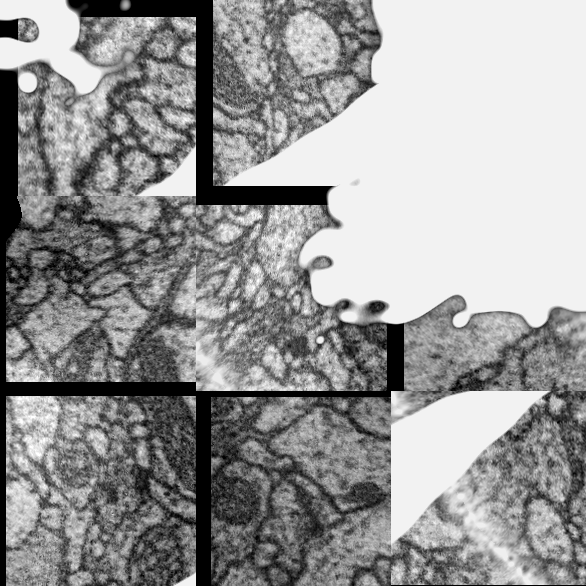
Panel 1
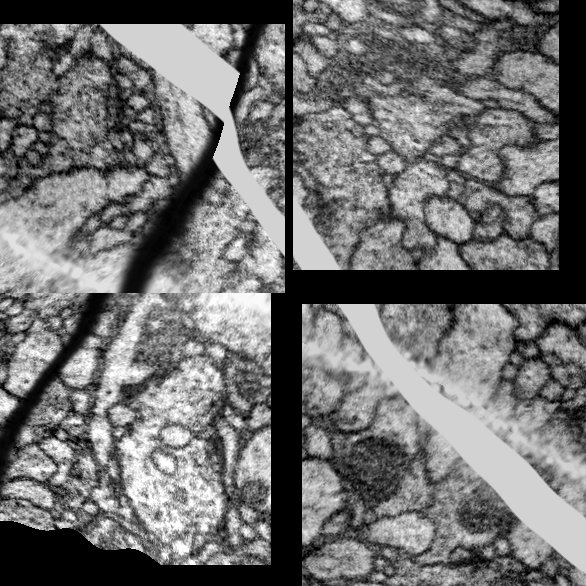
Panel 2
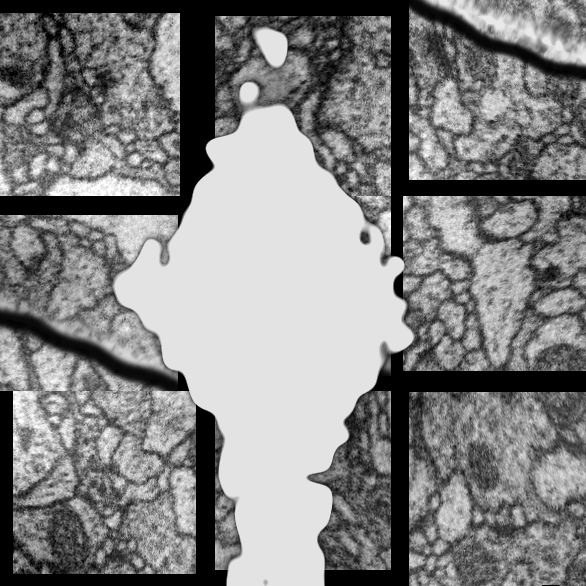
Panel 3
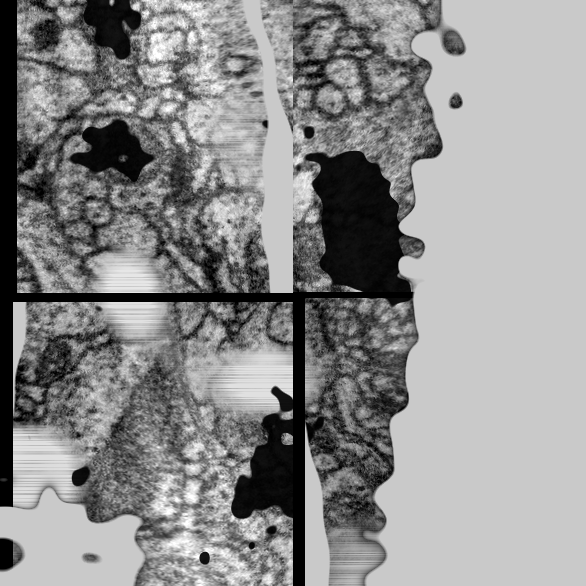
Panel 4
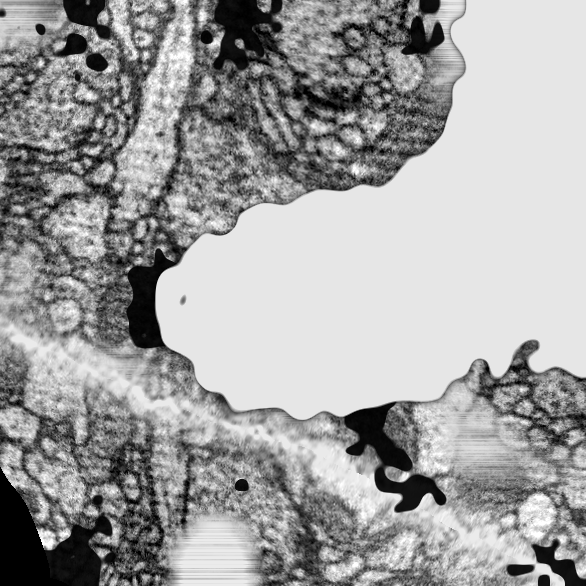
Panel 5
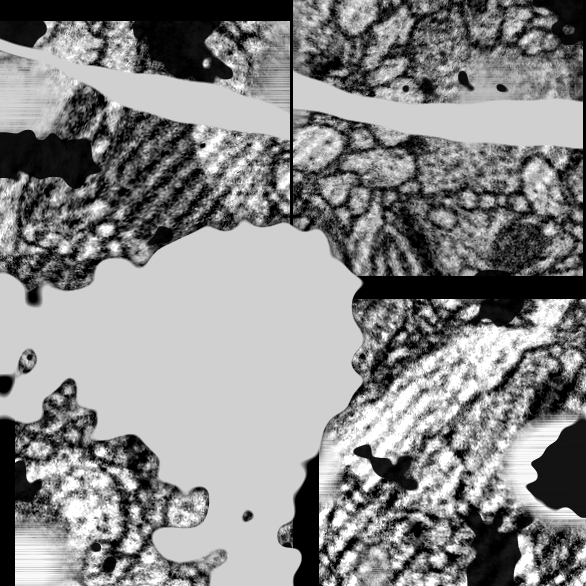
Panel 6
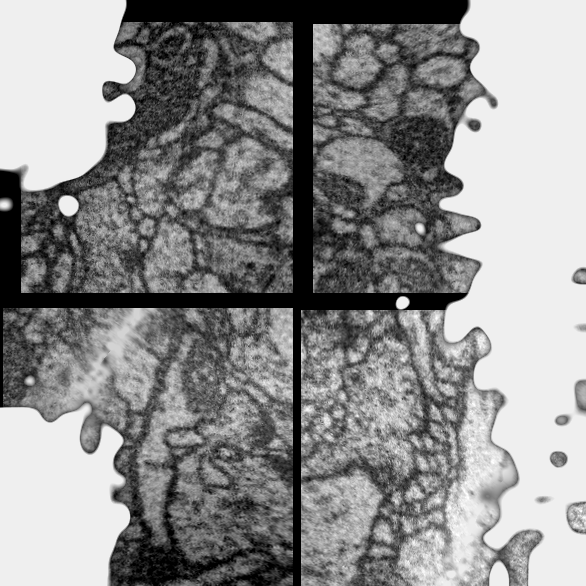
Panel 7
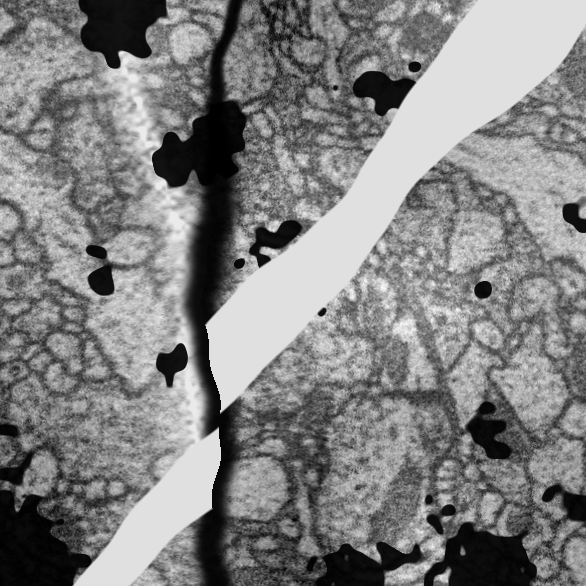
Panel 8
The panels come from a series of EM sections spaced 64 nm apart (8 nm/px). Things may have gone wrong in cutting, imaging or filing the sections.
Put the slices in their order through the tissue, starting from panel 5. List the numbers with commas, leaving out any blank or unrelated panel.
5, 7, 2, 3, 8, 1, 4, 6

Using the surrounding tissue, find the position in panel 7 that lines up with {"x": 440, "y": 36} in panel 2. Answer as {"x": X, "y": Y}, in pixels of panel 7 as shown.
{"x": 191, "y": 65}

